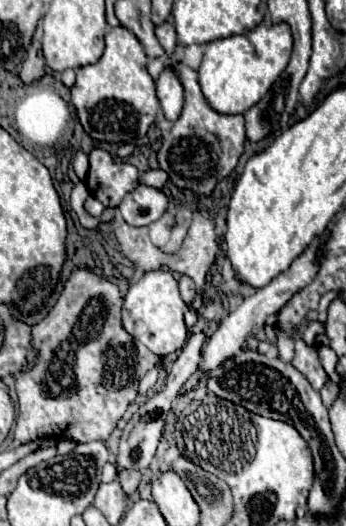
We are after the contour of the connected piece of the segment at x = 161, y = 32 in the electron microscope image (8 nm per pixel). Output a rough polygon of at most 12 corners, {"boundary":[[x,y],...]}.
{"boundary":[[171,22],[155,26],[155,36],[167,54],[173,52],[177,32]]}

